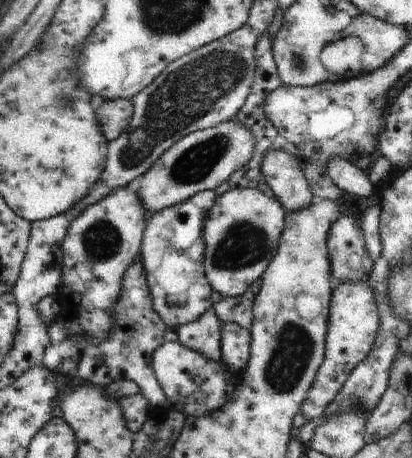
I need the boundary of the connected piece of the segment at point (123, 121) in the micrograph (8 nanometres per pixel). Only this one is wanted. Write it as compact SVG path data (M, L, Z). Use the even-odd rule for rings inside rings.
M113 98L96 103L96 116L106 140L116 140L121 133L129 130L133 104L129 98Z

